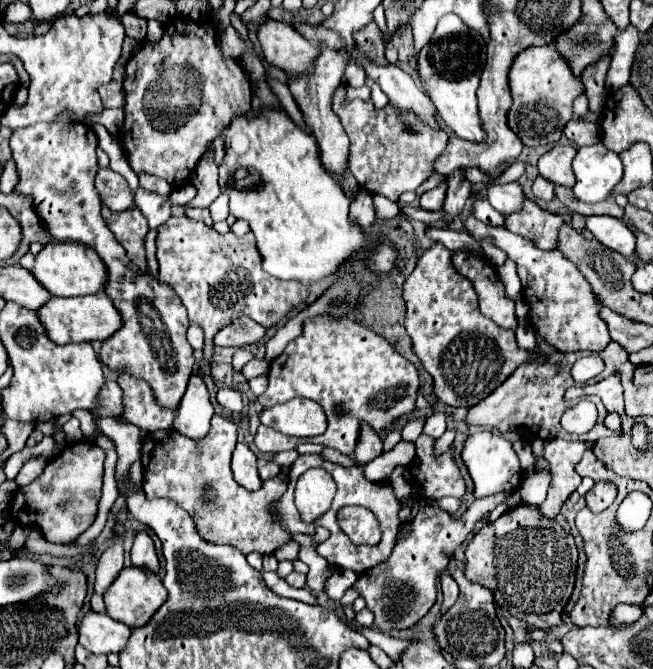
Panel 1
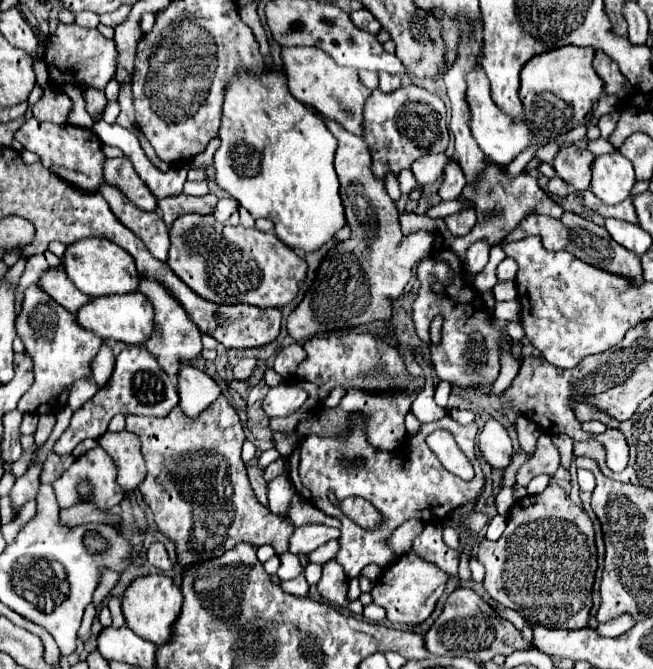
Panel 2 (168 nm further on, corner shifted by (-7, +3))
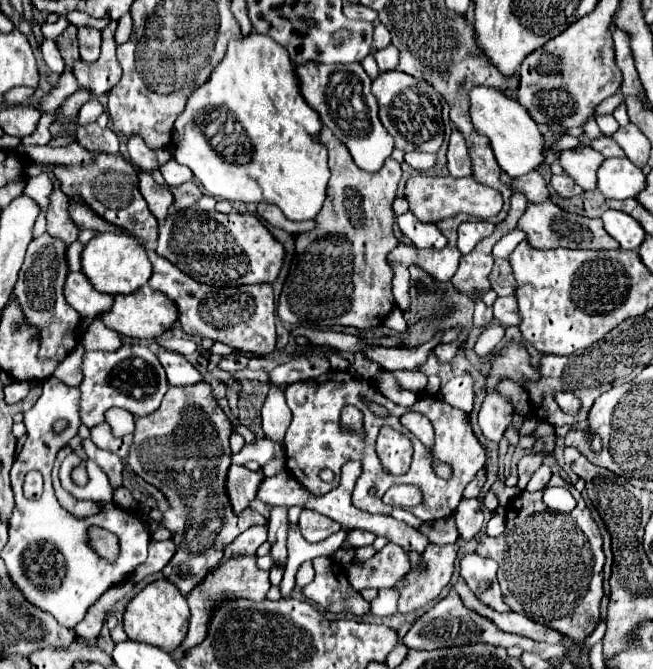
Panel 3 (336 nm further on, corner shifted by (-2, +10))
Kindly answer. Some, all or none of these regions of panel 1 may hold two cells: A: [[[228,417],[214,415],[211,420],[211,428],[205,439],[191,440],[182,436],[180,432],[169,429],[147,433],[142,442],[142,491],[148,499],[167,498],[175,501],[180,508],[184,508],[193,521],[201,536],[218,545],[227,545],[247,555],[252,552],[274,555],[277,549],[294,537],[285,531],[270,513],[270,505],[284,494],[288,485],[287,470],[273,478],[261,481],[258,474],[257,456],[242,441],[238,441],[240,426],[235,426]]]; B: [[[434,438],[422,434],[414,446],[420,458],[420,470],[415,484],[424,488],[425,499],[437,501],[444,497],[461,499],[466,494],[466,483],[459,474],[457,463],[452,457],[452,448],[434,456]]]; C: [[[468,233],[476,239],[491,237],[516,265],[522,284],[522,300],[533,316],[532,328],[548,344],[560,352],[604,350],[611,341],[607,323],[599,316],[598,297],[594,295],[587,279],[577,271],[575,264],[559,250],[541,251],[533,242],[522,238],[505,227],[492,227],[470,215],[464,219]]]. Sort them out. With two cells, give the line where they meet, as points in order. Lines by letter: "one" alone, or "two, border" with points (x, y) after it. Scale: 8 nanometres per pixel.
A: two, border (238, 441), (230, 461), (233, 478), (251, 490), (256, 489), (262, 481)
B: one
C: one

